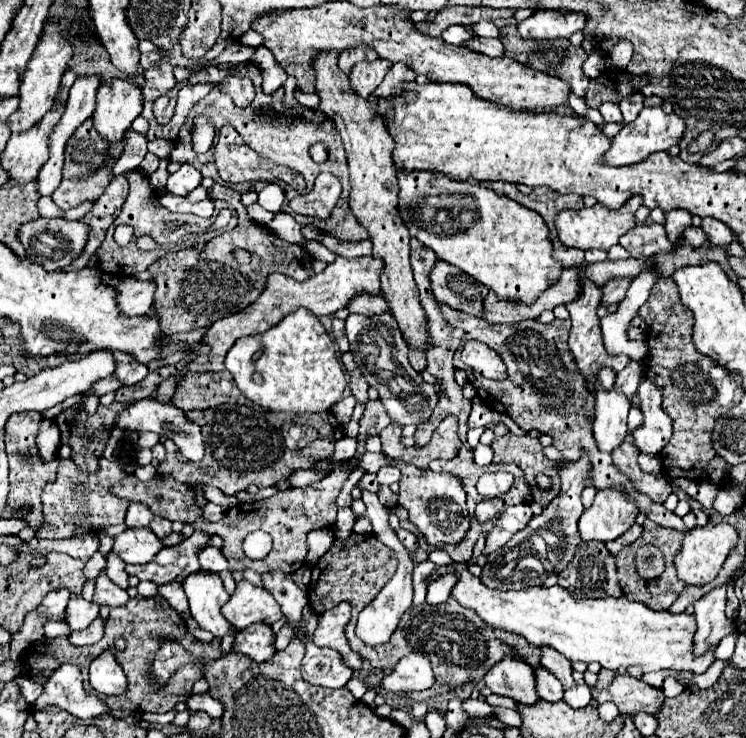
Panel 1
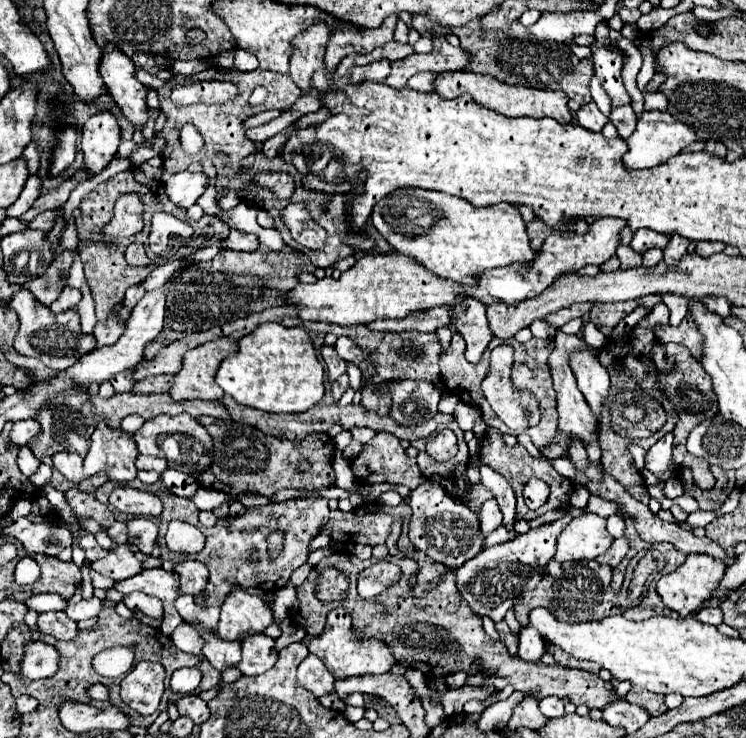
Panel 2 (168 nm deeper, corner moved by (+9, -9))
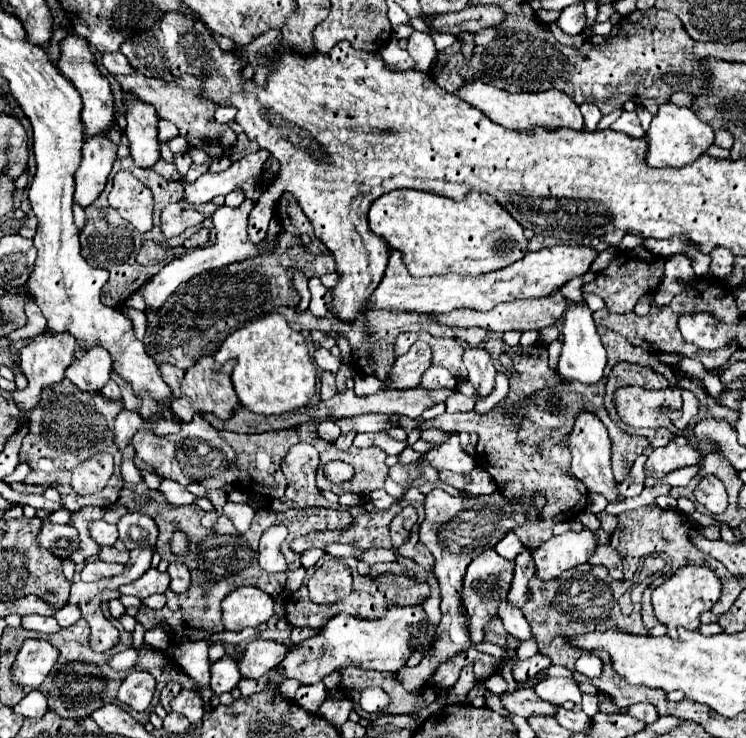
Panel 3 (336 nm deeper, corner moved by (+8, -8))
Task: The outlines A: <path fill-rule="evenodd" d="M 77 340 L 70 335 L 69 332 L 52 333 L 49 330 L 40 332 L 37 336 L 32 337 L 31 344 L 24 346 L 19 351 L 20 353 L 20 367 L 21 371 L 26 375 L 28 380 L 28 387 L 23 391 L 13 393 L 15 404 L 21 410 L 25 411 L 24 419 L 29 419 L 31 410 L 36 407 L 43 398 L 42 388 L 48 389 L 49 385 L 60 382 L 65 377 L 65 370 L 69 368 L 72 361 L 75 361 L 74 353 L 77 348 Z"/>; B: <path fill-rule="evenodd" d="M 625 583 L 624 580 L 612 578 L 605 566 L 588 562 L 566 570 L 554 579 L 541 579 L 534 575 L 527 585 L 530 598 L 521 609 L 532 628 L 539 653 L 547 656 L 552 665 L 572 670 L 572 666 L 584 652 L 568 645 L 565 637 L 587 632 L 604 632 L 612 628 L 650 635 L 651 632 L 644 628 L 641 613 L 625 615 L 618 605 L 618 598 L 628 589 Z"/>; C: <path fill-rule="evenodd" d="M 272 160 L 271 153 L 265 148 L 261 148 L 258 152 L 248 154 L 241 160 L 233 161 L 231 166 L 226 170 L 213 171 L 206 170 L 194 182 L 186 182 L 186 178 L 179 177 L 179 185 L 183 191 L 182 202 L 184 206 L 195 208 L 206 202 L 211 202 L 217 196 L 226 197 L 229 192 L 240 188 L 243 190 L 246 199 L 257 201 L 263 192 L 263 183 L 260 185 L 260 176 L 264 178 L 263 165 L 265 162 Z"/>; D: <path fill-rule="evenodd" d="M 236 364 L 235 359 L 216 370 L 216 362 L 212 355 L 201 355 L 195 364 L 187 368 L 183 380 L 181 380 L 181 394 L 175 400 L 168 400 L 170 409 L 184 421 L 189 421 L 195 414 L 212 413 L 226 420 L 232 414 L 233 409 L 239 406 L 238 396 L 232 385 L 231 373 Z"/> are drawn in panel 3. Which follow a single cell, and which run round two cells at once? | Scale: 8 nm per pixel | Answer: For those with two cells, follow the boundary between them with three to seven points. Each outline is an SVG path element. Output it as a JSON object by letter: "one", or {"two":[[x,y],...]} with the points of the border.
{"A":"one","B":"one","C":"one","D":"one"}

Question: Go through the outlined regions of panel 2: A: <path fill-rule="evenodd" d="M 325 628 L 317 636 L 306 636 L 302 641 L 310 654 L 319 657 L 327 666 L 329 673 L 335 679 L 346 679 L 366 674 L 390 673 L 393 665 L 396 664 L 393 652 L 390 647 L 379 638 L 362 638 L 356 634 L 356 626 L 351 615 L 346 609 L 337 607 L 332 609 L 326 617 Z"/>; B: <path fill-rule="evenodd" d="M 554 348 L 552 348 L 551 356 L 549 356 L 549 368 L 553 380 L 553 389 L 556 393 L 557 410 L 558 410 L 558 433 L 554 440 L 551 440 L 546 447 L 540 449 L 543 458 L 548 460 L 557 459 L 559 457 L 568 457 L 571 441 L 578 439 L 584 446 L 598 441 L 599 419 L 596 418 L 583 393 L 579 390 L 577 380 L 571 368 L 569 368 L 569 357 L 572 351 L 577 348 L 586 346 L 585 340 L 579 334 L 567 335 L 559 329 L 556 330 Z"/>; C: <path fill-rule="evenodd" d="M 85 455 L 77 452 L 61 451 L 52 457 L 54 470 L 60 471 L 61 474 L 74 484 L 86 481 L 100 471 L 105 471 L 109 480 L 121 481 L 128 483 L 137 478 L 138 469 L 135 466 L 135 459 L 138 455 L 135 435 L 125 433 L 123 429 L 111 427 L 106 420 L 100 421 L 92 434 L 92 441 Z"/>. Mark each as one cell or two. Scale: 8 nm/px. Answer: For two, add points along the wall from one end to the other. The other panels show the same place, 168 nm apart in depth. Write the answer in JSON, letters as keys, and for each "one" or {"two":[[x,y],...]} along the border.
{"A":"one","B":"one","C":"one"}

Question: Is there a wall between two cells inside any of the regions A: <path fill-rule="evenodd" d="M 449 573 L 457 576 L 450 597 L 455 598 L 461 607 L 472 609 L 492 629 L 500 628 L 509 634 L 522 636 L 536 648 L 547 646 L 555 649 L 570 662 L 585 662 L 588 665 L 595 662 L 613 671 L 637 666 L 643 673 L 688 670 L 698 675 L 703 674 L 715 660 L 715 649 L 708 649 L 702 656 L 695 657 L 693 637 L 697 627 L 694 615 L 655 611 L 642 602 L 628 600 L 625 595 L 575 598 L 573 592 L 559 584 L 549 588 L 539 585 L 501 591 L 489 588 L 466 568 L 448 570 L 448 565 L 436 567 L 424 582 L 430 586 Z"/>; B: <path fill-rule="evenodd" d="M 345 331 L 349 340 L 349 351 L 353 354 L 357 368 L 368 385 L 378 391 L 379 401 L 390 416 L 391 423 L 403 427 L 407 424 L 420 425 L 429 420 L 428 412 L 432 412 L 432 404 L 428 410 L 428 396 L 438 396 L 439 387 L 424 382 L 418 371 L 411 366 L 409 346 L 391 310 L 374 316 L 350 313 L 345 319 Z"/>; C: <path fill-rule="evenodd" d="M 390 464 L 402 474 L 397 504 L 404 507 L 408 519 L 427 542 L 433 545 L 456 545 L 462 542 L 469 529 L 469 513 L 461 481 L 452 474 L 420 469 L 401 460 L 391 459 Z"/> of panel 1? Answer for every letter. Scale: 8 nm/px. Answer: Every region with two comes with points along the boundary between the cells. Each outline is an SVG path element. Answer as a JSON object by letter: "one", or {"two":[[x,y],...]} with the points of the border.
{"A":"one","B":"one","C":"one"}

